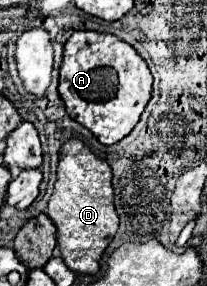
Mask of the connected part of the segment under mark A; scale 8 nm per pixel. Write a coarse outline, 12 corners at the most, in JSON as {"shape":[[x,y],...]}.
{"shape":[[74,32],[58,94],[102,144],[138,124],[152,92],[140,54]]}

